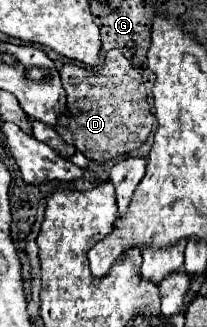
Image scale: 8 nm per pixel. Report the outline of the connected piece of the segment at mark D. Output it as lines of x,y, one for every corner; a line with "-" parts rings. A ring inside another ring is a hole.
119,48
109,50
103,64
65,64
59,74
67,92
67,114
57,118
55,130
67,144
75,146
89,160
105,162
127,156
147,140
149,132
153,130
155,116
147,104
145,84
139,68
135,68

